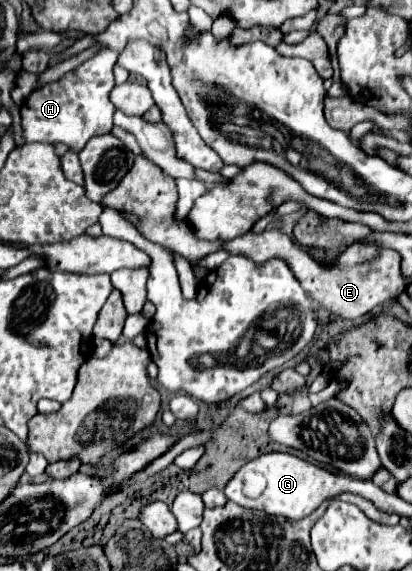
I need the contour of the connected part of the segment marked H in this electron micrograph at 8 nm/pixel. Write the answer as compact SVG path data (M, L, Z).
M104 48L94 58L66 72L60 80L34 90L20 110L26 142L64 142L70 150L78 152L92 136L108 134L114 126L112 118L116 112L112 102L108 100L108 94L114 88L112 68L116 64L116 58L116 50Z

